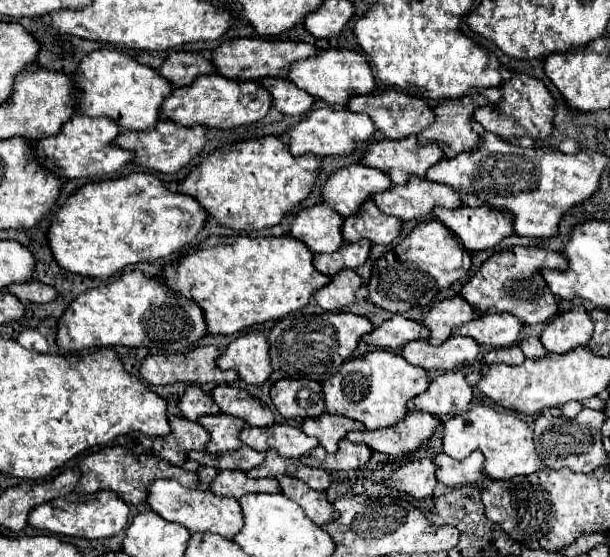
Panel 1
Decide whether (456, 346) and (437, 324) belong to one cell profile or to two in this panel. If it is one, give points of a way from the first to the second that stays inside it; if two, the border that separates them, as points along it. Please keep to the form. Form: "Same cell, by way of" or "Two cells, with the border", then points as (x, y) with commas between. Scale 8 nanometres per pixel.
Two cells, with the border (427, 340), (427, 342), (433, 346), (443, 345), (444, 341), (446, 341), (446, 339), (449, 339), (450, 335), (453, 334)

